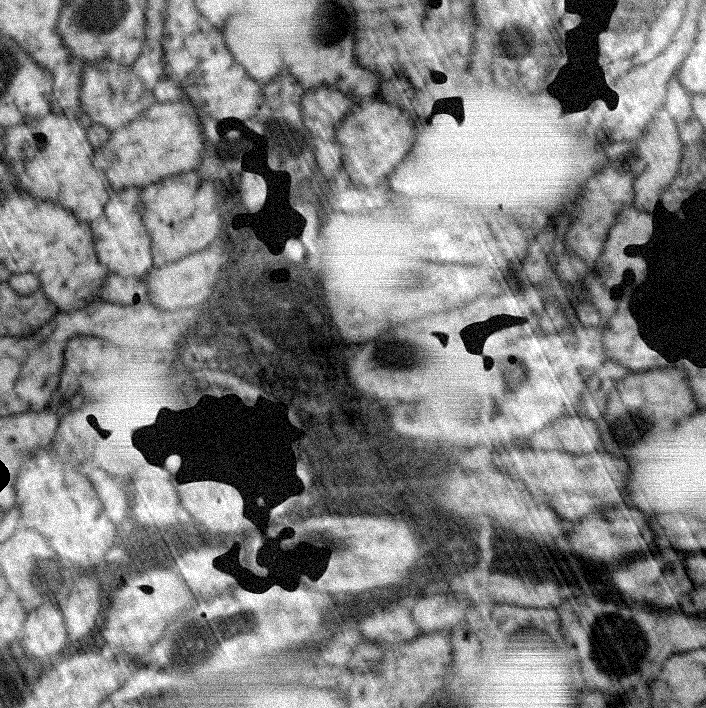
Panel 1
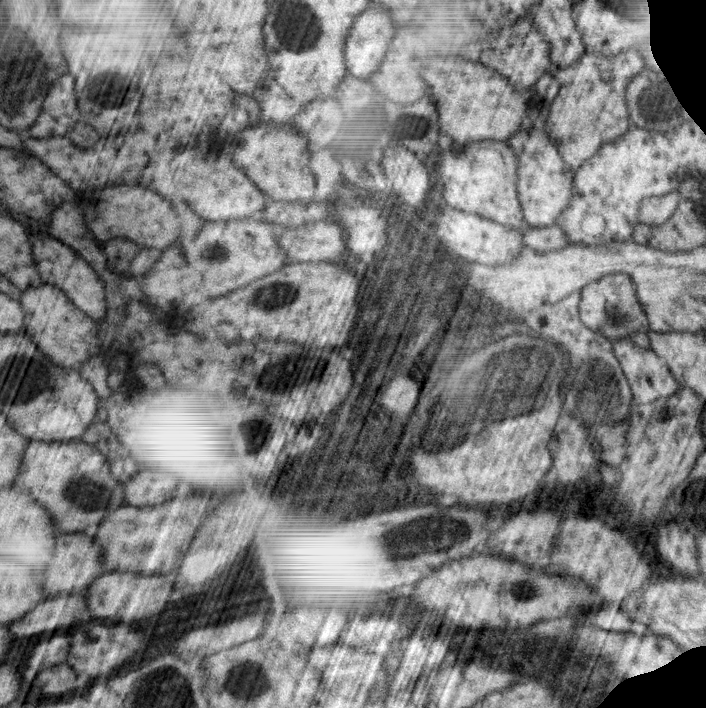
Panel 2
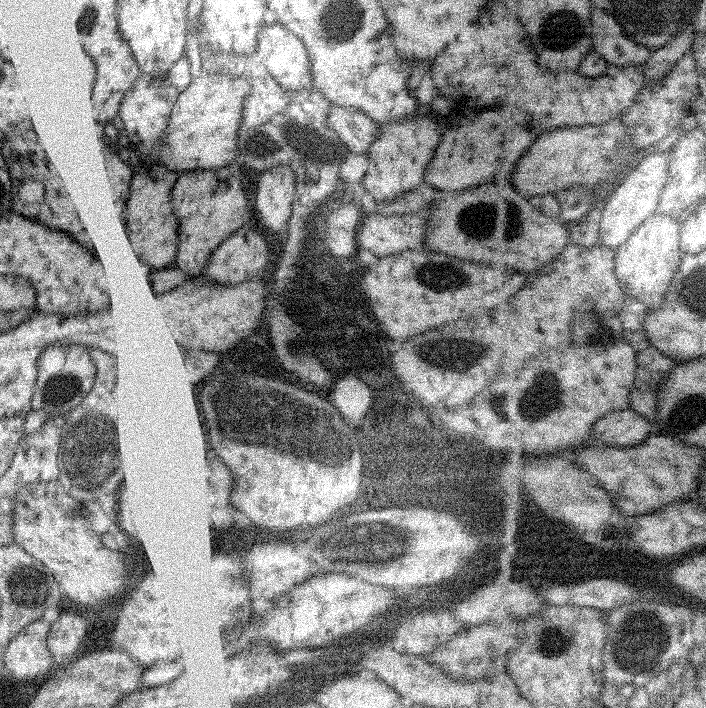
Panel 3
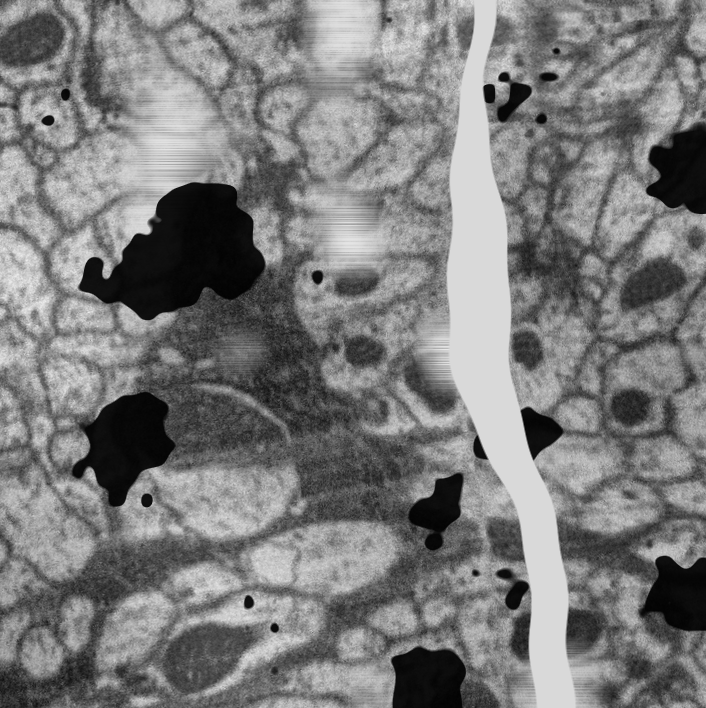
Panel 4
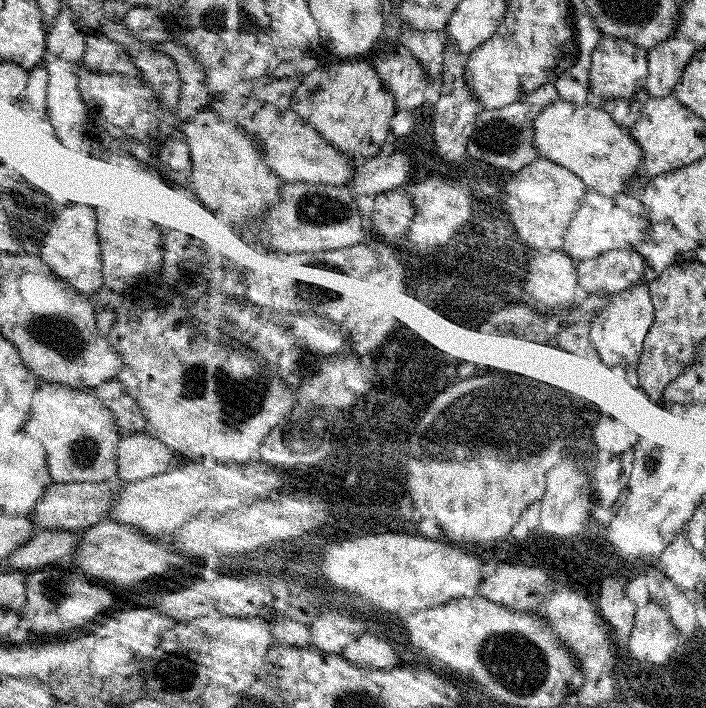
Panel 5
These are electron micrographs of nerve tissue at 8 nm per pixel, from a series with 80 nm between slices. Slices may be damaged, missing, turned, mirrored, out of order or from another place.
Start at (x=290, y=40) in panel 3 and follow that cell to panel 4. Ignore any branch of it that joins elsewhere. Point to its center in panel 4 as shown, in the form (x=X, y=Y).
(x=197, y=52)

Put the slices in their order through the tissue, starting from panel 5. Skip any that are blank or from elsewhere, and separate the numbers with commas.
5, 4, 1, 2, 3

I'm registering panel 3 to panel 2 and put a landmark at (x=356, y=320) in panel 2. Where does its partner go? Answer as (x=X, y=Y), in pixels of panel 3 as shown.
(x=365, y=316)

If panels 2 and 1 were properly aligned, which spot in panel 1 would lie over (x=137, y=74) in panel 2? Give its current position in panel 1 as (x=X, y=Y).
(x=495, y=31)

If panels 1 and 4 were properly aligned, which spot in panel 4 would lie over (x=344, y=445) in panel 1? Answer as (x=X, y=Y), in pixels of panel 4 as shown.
(x=336, y=447)

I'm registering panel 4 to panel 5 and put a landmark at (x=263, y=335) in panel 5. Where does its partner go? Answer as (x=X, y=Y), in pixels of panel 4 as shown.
(x=399, y=320)

